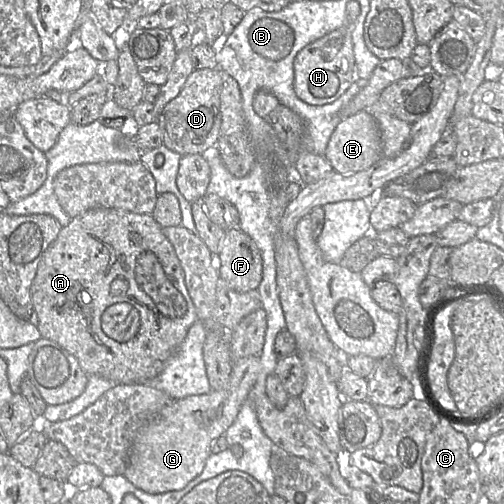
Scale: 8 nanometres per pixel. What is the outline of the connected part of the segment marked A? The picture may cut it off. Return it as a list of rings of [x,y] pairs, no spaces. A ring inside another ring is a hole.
[[[91,209],[71,218],[66,225],[63,225],[38,265],[31,286],[31,298],[34,308],[34,323],[41,337],[57,343],[75,356],[79,365],[88,376],[101,376],[115,385],[147,384],[157,377],[171,357],[179,350],[188,330],[198,319],[195,306],[184,282],[183,269],[172,244],[164,235],[162,227],[151,214],[137,214],[121,209]]]

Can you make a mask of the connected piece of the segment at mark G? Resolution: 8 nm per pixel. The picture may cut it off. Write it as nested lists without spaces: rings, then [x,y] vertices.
[[[259,356],[233,361],[229,384],[206,394],[172,399],[152,415],[134,434],[125,477],[137,488],[151,494],[181,490],[204,469],[214,441],[235,421],[260,371]]]

